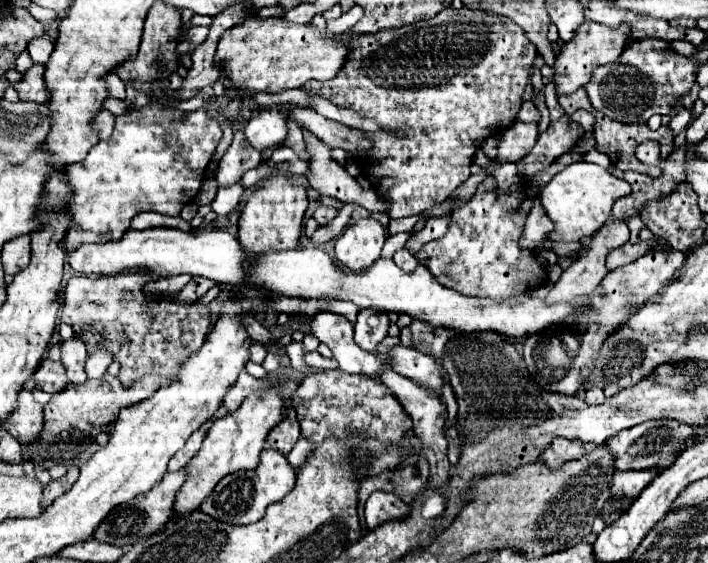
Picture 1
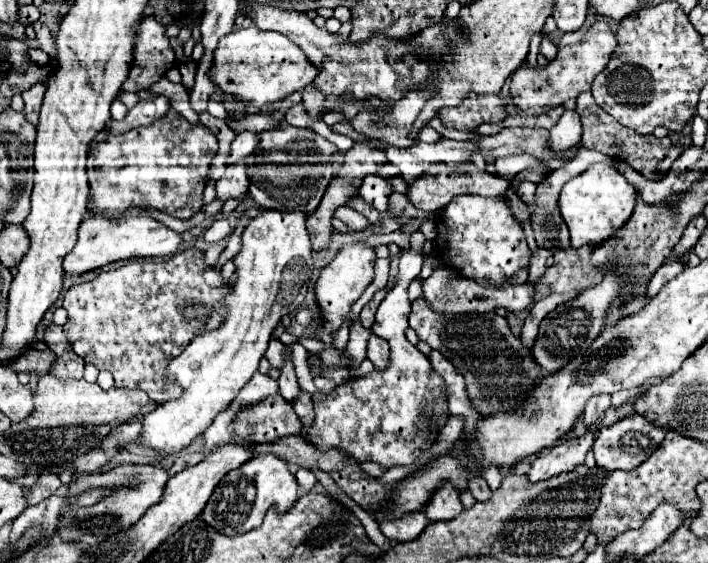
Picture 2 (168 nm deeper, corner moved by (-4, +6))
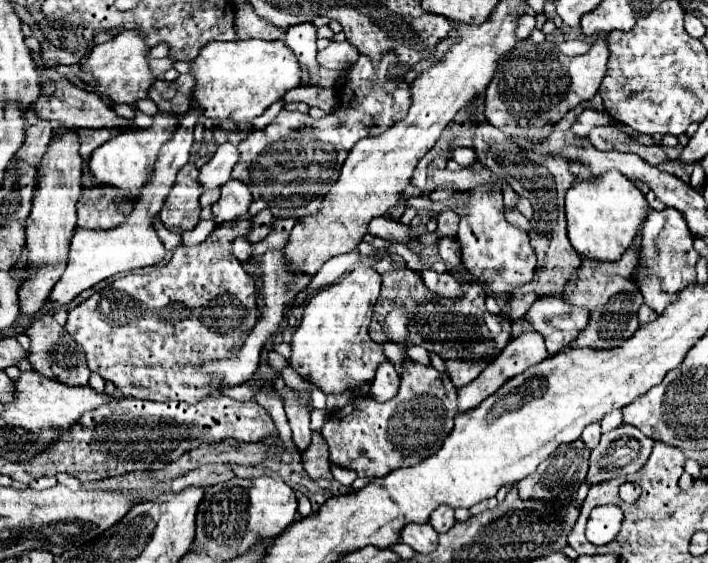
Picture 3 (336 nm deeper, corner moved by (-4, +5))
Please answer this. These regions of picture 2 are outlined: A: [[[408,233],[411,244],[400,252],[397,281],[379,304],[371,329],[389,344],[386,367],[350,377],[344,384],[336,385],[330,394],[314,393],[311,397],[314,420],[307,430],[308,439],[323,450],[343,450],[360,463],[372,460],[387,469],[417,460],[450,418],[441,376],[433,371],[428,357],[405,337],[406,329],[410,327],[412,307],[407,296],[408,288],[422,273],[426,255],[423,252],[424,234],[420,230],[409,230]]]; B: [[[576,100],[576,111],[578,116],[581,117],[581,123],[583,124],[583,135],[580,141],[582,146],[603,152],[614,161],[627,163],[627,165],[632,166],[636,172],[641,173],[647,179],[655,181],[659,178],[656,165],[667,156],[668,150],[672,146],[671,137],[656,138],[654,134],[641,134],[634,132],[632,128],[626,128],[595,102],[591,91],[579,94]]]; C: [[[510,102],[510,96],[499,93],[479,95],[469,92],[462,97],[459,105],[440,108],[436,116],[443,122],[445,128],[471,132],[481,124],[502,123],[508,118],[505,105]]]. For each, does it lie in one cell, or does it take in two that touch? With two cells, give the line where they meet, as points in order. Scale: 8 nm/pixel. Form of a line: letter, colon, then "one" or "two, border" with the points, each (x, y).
A: one
B: one
C: one

